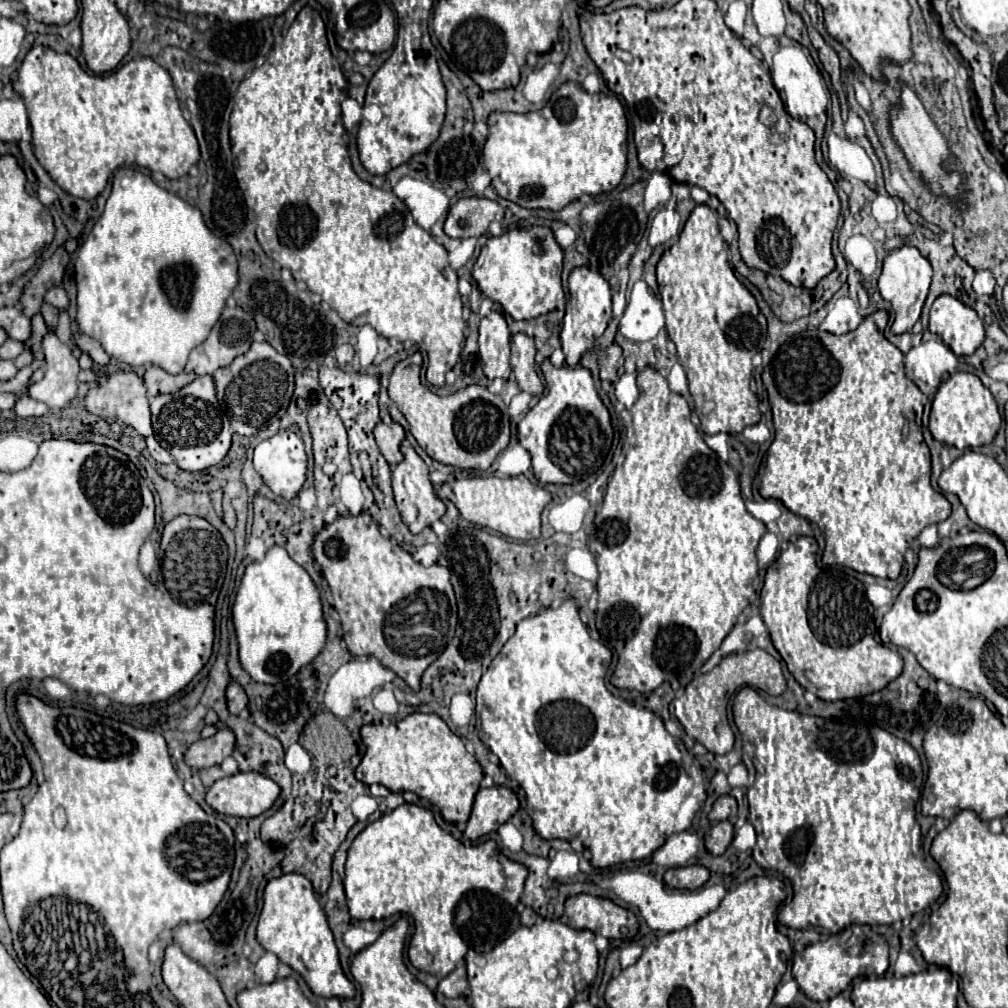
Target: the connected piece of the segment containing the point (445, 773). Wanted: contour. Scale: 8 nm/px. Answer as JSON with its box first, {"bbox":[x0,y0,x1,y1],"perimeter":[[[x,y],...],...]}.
{"bbox":[356,712,482,822],"perimeter":[[[414,712],[400,722],[384,724],[368,724],[360,730],[362,740],[366,744],[366,754],[356,768],[356,778],[364,784],[382,784],[392,792],[416,792],[420,798],[432,802],[446,822],[466,822],[472,810],[474,794],[478,792],[478,784],[482,780],[482,768],[476,758],[466,750],[464,742],[448,728],[448,724],[436,714]]]}

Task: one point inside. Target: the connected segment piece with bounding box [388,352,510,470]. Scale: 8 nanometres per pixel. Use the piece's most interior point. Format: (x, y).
(462, 425)

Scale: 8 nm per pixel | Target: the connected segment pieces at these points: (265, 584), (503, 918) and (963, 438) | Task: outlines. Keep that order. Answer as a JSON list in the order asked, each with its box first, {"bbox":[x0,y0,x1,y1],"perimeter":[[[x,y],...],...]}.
[{"bbox":[232,546,326,684],"perimeter":[[[272,546],[262,562],[252,562],[246,566],[232,606],[232,622],[238,638],[240,664],[250,678],[260,684],[278,684],[292,678],[302,666],[312,662],[326,644],[326,622],[322,616],[320,594],[308,572],[280,546]]]},{"bbox":[343,804,528,978],"perimeter":[[[402,804],[368,824],[350,844],[345,870],[343,886],[352,918],[381,920],[396,912],[410,914],[414,918],[410,964],[418,970],[436,974],[438,978],[450,974],[470,948],[476,952],[490,952],[520,926],[516,906],[520,902],[528,868],[506,858],[494,840],[464,846],[434,822],[430,810],[416,804]]]},{"bbox":[930,372,1002,450],"perimeter":[[[956,372],[944,384],[940,384],[930,412],[930,432],[938,442],[954,446],[958,450],[978,448],[990,444],[1001,426],[1002,416],[996,408],[996,402],[978,376]]]}]

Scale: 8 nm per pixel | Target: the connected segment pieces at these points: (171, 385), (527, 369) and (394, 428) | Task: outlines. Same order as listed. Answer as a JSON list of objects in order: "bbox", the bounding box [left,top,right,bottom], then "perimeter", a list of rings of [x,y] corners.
[{"bbox":[144,366,196,398],"perimeter":[[[148,366],[144,372],[144,384],[148,388],[148,398],[154,398],[158,394],[174,394],[186,384],[190,384],[194,378],[196,374],[188,374],[188,372],[180,372],[172,376],[156,366]]]},{"bbox":[510,334,544,396],"perimeter":[[[514,334],[510,346],[512,346],[512,362],[510,364],[512,364],[512,370],[518,380],[520,390],[530,392],[534,396],[542,394],[544,386],[542,386],[542,380],[538,378],[536,364],[534,364],[534,354],[536,354],[534,338],[530,338],[528,334]]]},{"bbox":[374,422,404,468],"perimeter":[[[378,422],[378,426],[374,428],[374,438],[386,462],[394,468],[404,458],[400,452],[400,442],[404,440],[404,428],[396,422],[388,422],[388,424]]]}]

